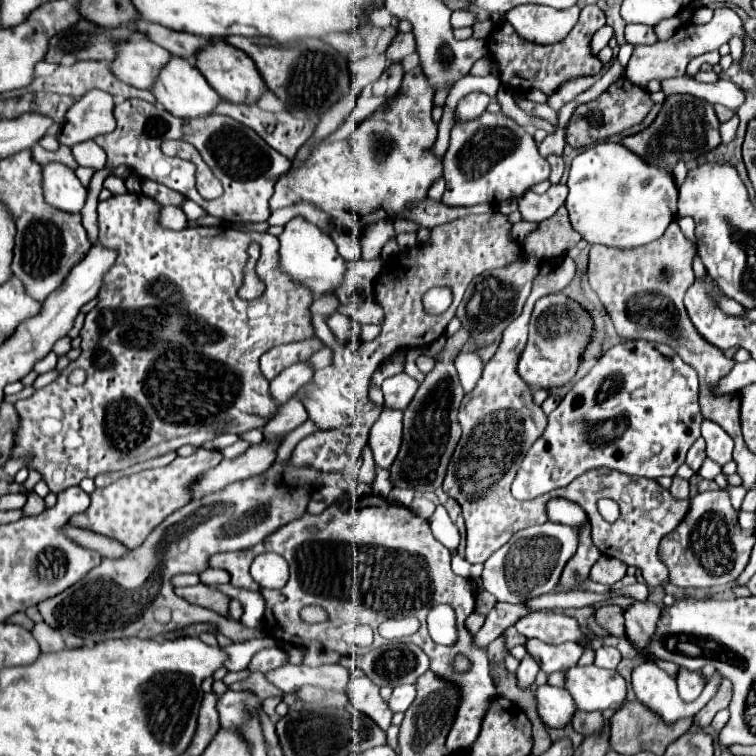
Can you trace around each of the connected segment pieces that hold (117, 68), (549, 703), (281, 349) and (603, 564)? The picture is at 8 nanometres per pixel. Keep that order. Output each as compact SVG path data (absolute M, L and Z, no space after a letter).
M140 37L120 43L118 57L112 61L112 73L136 89L152 89L170 59L172 55L164 47Z
M542 685L536 691L536 709L544 725L564 729L576 713L576 703L572 703L572 695L566 689Z
M312 337L312 339L304 339L304 341L296 341L296 343L288 343L288 345L278 345L272 347L270 351L266 351L260 359L260 369L266 375L266 379L274 379L278 377L288 365L292 365L294 361L300 359L310 359L318 349L322 347L322 341Z
M602 555L590 571L590 579L598 581L598 583L604 583L604 585L614 585L624 575L626 575L626 565L618 559L606 557L606 555Z

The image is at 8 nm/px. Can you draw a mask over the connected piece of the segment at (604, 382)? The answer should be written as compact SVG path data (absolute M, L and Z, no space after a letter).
M622 341L616 347L608 349L600 357L600 361L594 365L594 369L586 377L582 377L572 387L572 391L560 401L560 405L548 415L548 427L546 427L546 431L542 433L540 439L536 439L536 443L532 443L532 447L528 449L528 455L524 455L524 459L520 463L520 469L518 469L516 479L512 483L512 495L516 499L520 499L520 501L534 499L534 497L538 497L542 493L548 493L552 489L566 487L572 479L576 479L584 471L590 471L590 469L596 469L596 467L608 467L608 469L614 469L614 471L620 471L620 473L626 473L626 475L650 477L650 479L658 479L662 475L674 477L676 475L676 469L684 463L688 449L700 437L700 423L702 423L702 415L700 415L700 405L698 405L698 375L696 375L696 371L692 367L688 367L688 363L684 363L676 355L676 351L672 351L664 343L654 343L654 341Z

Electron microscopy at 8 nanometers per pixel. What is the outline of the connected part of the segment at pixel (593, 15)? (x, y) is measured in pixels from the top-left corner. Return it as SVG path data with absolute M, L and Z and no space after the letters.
M586 5L580 13L580 21L576 23L576 27L568 33L566 39L554 45L538 45L538 43L520 39L520 35L512 29L510 23L502 23L496 27L496 31L492 31L488 39L488 49L492 57L496 55L496 61L502 71L502 83L506 87L524 89L528 81L528 89L540 89L542 93L550 95L566 79L572 79L578 75L594 75L602 69L602 61L596 55L592 55L590 43L592 43L592 35L604 23L606 23L604 11L598 5Z

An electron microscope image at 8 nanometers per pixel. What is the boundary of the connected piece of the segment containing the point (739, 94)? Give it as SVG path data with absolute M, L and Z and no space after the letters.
M676 77L662 81L664 93L690 93L700 99L706 99L708 103L720 103L732 111L738 111L744 101L746 93L742 87L732 83L730 79L720 79L716 83L702 83L690 77Z

